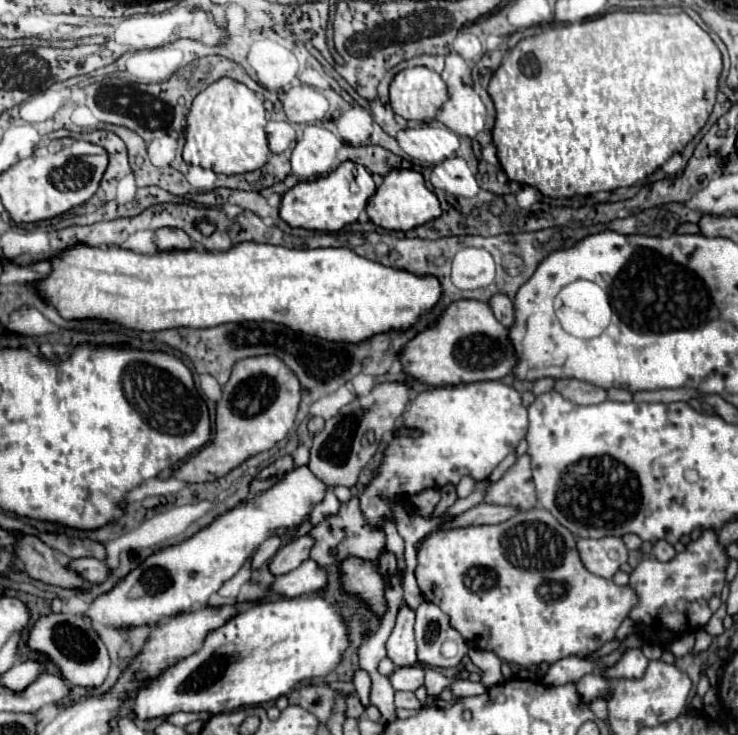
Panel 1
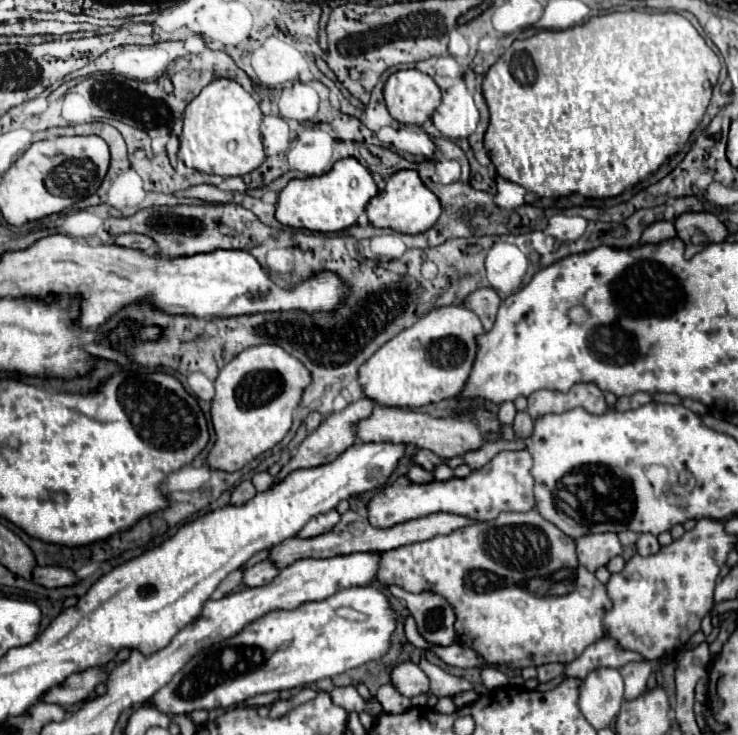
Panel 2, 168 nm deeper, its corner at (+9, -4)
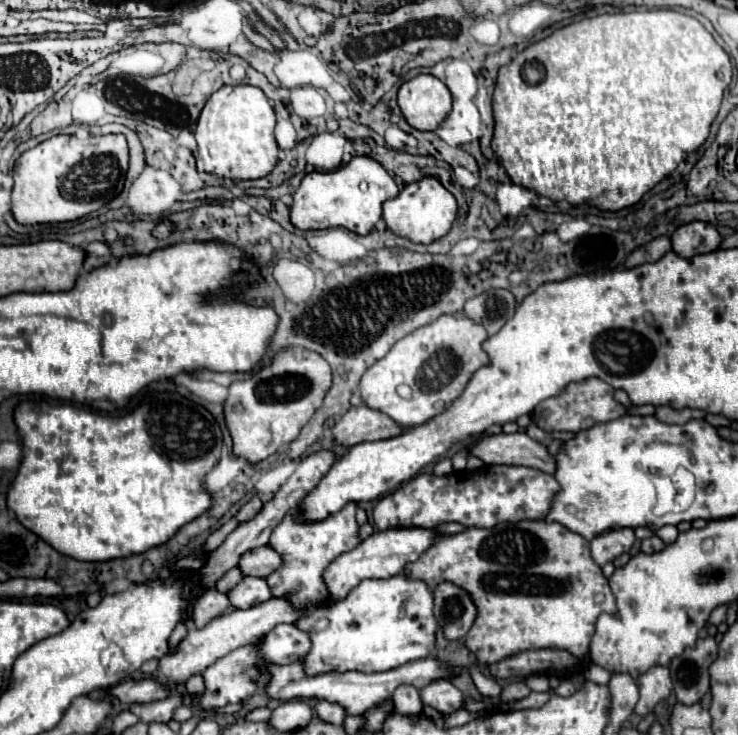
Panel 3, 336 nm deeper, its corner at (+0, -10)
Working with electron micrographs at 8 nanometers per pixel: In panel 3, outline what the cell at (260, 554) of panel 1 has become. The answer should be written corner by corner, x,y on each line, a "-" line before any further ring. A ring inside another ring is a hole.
215,589
211,591
205,591
199,601
195,603
193,607
193,613
191,613
191,619
193,619
193,625
197,629
205,627
211,619
219,617
221,613
225,613
229,607
229,599
225,593
217,593

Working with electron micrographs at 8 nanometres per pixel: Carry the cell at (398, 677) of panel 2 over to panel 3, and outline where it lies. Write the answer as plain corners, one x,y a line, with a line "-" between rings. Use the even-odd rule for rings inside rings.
449,681
449,683
431,683
421,691
421,701
423,705
429,705
445,715
455,713
457,709
463,707
465,695

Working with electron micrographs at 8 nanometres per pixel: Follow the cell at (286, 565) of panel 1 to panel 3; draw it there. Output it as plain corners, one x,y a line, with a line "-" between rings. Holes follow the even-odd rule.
243,577
231,591
227,591
229,605
235,609
249,609
253,605
259,605
263,601
271,599
271,591
265,583
265,579
253,579

